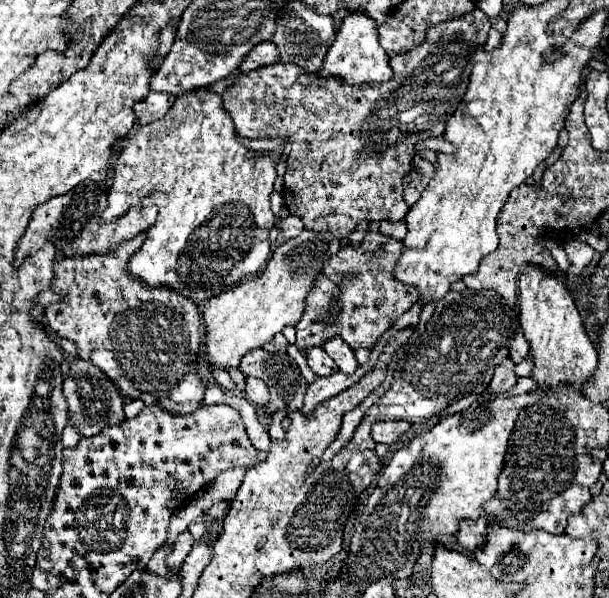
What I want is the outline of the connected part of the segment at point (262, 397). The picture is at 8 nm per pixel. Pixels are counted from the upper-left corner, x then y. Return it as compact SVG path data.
M247 377L245 379L245 397L249 403L253 405L265 405L267 399L269 399L269 391L267 391L267 385L261 381L261 379L255 379L255 377Z

